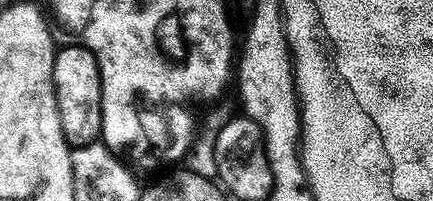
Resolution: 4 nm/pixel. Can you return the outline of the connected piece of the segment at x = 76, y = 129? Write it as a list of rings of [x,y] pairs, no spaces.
[[[75,42],[64,47],[57,51],[52,71],[58,122],[62,124],[62,134],[69,146],[72,148],[84,147],[101,139],[102,86],[100,85],[100,71],[93,52],[80,47]]]

